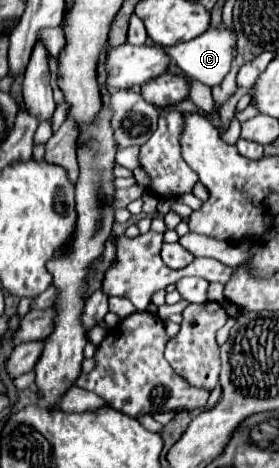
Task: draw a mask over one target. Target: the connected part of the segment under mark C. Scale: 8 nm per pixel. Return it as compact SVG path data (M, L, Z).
M222 25L220 29L206 31L192 41L166 47L164 53L168 53L168 57L186 75L214 87L222 83L224 75L230 71L234 41L236 35Z

